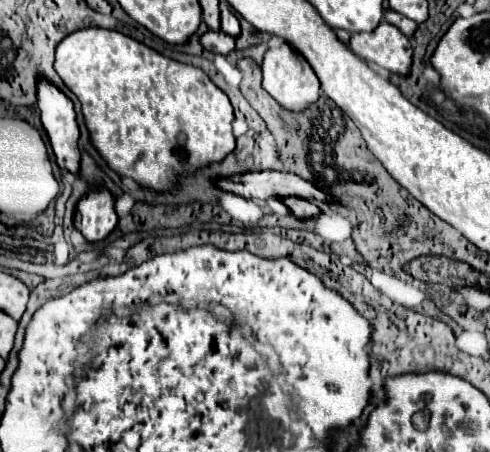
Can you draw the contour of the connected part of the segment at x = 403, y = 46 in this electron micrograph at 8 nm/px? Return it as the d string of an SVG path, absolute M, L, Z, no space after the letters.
M382 22L372 34L352 34L350 48L360 58L382 66L392 74L410 76L412 44L388 22Z

